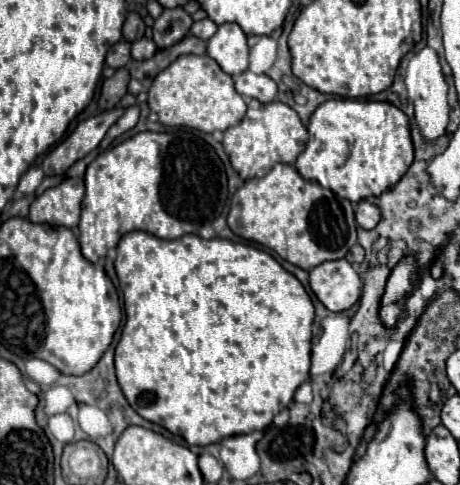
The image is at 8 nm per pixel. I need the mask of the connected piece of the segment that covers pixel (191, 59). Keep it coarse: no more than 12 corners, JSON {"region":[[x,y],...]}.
{"region":[[208,55],[154,79],[148,107],[168,127],[226,131],[246,115]]}

